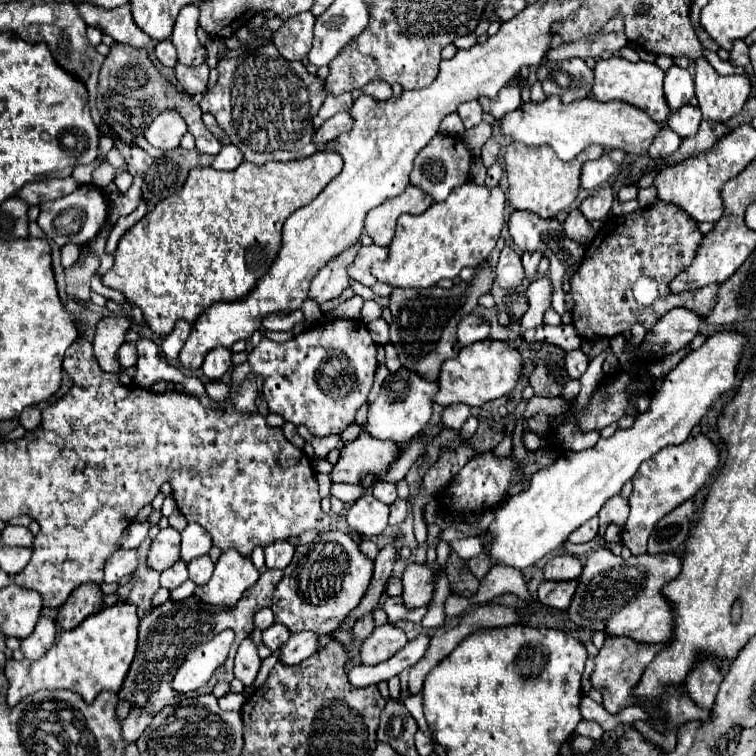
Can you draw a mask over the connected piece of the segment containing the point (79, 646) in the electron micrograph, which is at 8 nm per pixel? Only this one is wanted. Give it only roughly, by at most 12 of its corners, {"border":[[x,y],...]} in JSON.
{"border":[[128,602],[60,632],[40,660],[6,660],[8,704],[66,688],[118,692],[136,654]]}

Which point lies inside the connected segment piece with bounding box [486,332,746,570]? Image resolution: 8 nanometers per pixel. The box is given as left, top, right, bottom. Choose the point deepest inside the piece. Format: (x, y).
(528, 526)

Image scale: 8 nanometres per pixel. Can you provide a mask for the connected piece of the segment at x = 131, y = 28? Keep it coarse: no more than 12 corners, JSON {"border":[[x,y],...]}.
{"border":[[76,4],[88,26],[150,52],[158,70],[182,90],[174,70],[154,56],[154,40],[134,22],[130,6],[104,10]]}

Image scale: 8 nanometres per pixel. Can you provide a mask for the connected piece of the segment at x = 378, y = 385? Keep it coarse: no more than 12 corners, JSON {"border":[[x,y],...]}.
{"border":[[384,364],[378,365],[373,387],[367,402],[377,398],[390,372]]}

